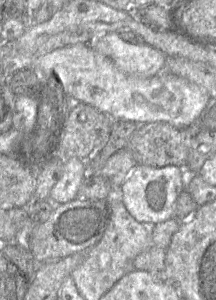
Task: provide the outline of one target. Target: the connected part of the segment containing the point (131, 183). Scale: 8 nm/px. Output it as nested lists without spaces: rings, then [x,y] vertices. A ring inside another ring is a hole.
[[[137,165],[116,190],[129,213],[138,222],[153,226],[174,217],[175,204],[180,193],[186,189],[186,181],[186,168],[175,165],[164,167]]]

